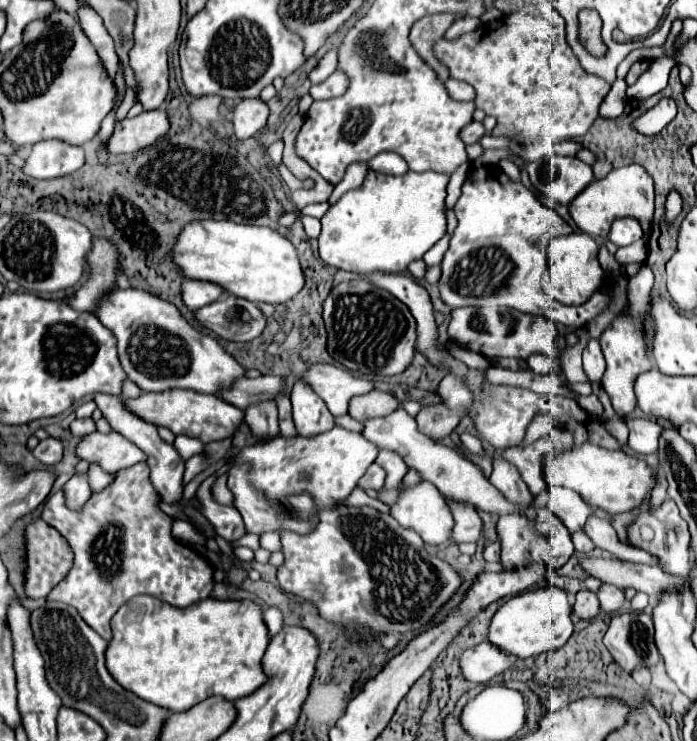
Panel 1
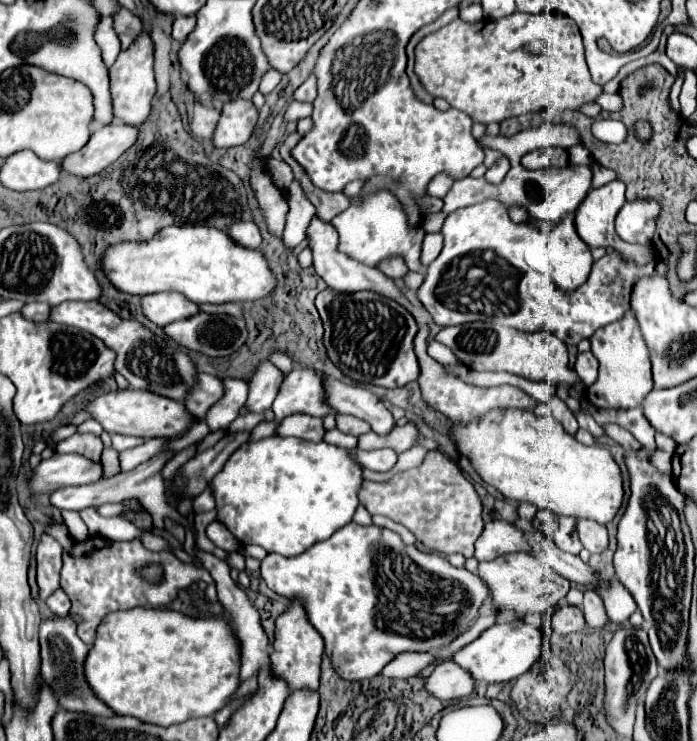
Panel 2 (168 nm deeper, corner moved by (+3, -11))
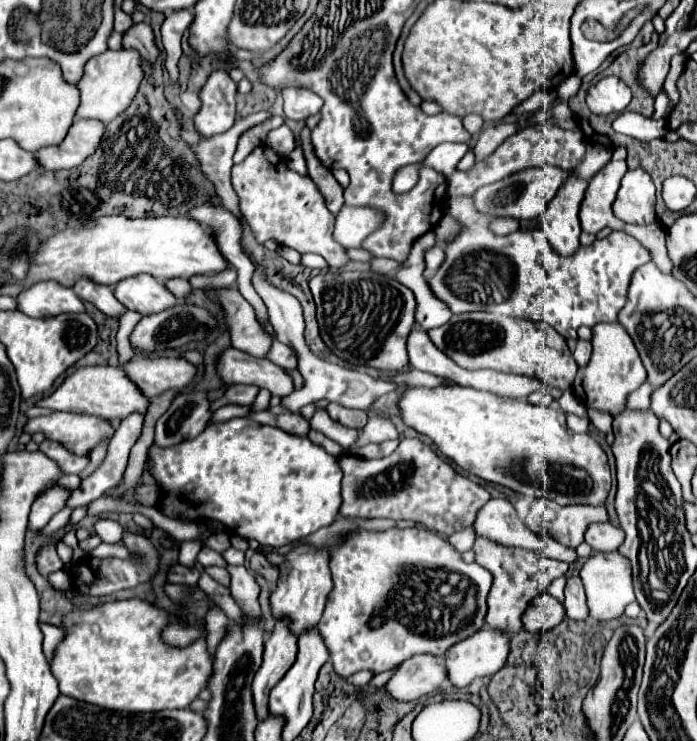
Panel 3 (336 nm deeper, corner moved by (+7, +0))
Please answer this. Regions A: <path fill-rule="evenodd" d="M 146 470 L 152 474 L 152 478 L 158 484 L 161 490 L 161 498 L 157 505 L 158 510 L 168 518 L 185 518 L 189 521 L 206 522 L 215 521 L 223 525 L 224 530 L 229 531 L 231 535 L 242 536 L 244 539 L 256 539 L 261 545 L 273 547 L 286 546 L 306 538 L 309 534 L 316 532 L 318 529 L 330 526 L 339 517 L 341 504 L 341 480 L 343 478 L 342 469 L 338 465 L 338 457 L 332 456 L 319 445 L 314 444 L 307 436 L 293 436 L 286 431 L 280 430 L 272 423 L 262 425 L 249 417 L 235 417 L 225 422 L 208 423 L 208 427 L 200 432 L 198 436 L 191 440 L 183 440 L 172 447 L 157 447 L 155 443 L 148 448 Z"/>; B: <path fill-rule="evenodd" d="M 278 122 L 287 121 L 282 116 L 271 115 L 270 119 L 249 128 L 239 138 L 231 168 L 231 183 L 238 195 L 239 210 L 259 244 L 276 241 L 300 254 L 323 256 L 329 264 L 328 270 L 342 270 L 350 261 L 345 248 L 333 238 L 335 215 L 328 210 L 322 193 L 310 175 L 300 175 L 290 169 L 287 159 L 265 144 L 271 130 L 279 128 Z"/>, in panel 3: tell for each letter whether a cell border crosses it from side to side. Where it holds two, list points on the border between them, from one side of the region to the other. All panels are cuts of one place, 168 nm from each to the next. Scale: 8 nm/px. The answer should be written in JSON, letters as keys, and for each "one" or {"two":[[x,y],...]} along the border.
{"A":"one","B":{"two":[[264,143],[257,146],[242,161],[234,164]]}}

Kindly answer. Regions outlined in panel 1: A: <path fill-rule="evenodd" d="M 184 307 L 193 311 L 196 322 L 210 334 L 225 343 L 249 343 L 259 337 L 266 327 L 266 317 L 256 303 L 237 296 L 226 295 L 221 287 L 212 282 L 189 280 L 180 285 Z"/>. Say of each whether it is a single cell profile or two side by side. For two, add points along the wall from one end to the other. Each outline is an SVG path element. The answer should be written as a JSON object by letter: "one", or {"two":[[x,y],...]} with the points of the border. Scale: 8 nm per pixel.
{"A":{"two":[[225,294],[211,303],[197,307],[194,311]]}}

